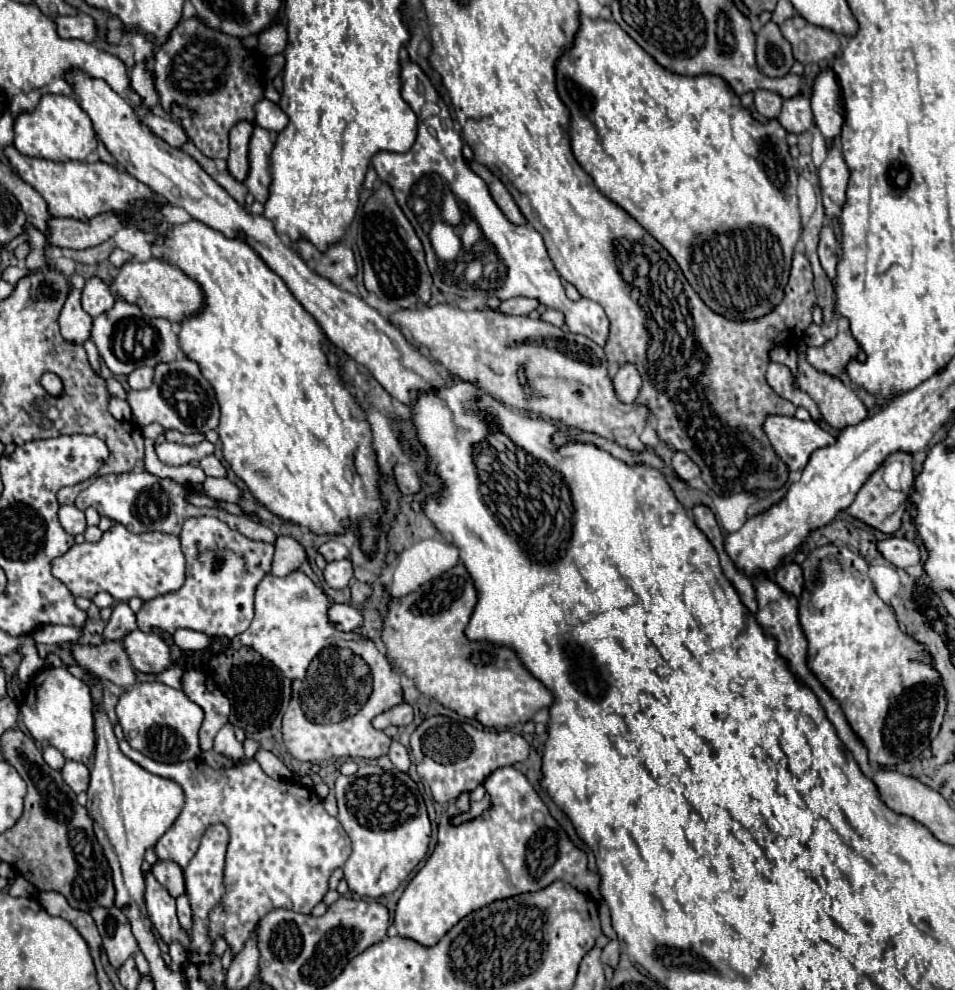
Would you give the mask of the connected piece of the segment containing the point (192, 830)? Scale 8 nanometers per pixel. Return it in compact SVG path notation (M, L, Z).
M125 740L121 752L143 766L147 772L169 778L183 788L185 806L173 826L157 840L155 854L161 860L173 860L181 868L189 864L211 824L223 824L229 832L229 852L225 858L225 896L209 914L209 934L215 940L223 936L237 954L251 928L275 908L309 914L327 892L331 872L343 866L351 854L351 840L341 822L329 816L323 800L297 782L279 782L269 778L257 760L243 766L211 768L203 760L183 764L159 764L133 750Z

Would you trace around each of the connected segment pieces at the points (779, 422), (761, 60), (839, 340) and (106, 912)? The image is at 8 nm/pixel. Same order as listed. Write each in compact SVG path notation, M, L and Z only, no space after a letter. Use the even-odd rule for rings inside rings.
M767 416L763 422L763 432L767 434L775 454L787 464L789 470L801 472L815 448L825 448L833 444L835 438L823 430L813 420L797 420L789 416Z
M767 22L757 30L757 66L763 74L777 78L789 74L793 64L791 44L783 38L779 26L775 22Z
M839 318L837 326L839 326L839 332L833 340L827 340L819 348L807 348L805 350L805 360L811 366L815 366L819 372L827 372L833 376L837 372L845 370L847 360L863 356L863 352L859 352L859 344L855 344L855 338L849 332L847 320Z
M117 906L93 908L91 916L97 924L111 966L119 968L129 956L137 952L137 940L131 934L131 924L127 916Z

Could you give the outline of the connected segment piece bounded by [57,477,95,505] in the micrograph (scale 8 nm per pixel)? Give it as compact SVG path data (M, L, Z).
M90 478L82 483L79 483L74 486L67 486L61 488L57 493L57 499L60 505L71 505L73 502L75 502L77 498L77 494L81 492L81 490L84 490L85 488L88 488L93 480L95 478Z

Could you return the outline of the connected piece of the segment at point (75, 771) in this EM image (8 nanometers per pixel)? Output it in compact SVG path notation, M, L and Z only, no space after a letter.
M67 762L63 766L61 774L63 774L63 780L69 784L69 788L73 792L79 794L79 792L87 790L87 786L89 786L89 770L87 770L85 764L81 764L81 762Z

